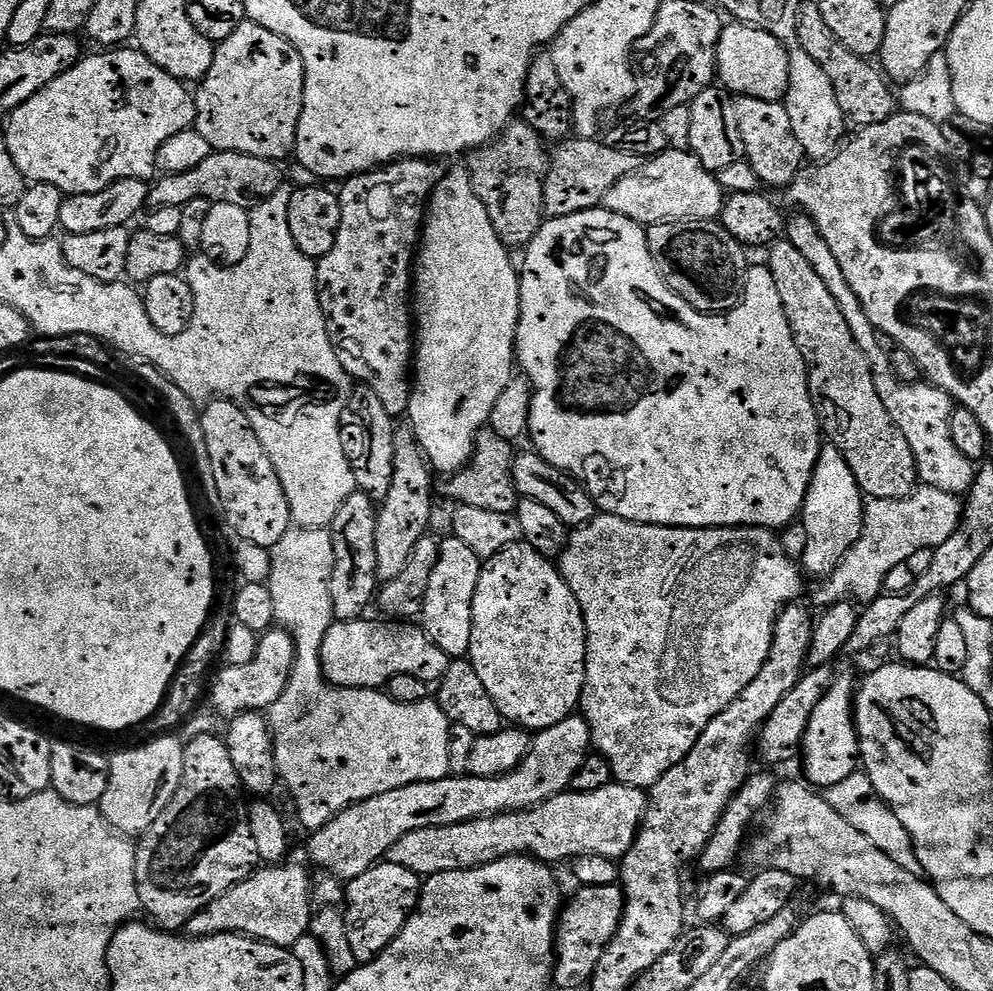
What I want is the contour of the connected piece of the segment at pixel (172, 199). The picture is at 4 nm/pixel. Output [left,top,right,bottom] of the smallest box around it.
[148,150,285,210]

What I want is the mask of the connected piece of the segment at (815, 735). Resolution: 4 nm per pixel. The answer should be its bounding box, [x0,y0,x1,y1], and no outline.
[802,675,860,790]

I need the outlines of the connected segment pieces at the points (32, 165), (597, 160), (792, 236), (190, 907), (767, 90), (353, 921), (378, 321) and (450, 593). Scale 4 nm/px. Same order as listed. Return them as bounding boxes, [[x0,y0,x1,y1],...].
[[3,46,196,196],[544,139,645,217],[786,214,977,497],[136,732,258,930],[716,22,790,101],[346,862,422,964],[316,158,442,418],[422,534,482,658]]

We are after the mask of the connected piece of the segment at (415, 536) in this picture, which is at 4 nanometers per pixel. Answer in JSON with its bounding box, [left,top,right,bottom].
[376,424,432,583]

